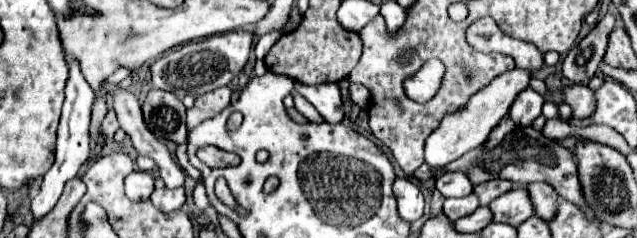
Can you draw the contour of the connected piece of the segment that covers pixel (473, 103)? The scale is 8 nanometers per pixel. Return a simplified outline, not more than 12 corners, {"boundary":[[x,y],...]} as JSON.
{"boundary":[[509,70],[447,114],[425,140],[425,162],[445,166],[481,146],[529,86]]}

